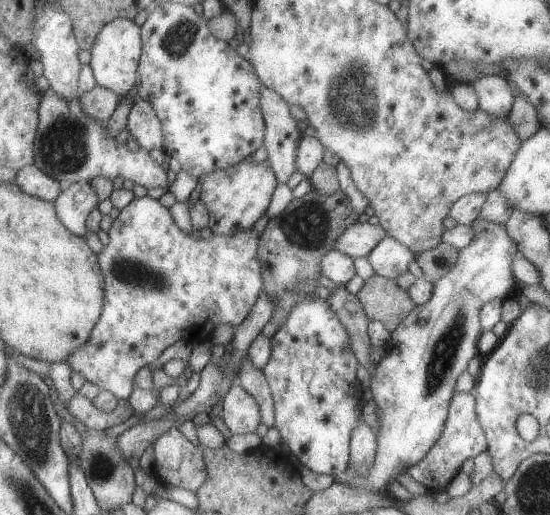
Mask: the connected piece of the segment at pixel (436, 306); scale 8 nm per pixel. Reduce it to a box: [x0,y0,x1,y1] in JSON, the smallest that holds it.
[335,218,518,493]

